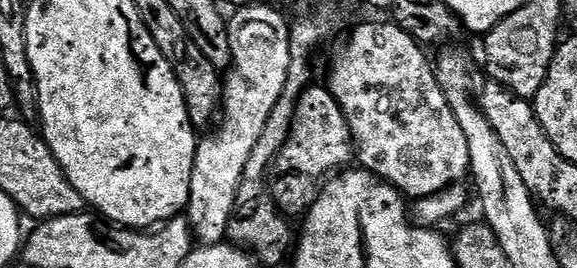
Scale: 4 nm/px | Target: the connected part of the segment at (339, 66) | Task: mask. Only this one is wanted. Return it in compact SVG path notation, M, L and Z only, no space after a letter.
M396 22L388 23L361 24L350 34L349 41L345 44L345 49L338 54L337 61L333 64L333 77L327 81L327 87L330 94L335 98L335 102L339 102L339 106L343 110L343 118L347 118L347 126L353 135L356 163L364 171L372 172L373 175L381 177L388 184L392 184L406 197L420 198L435 195L437 192L450 188L452 184L462 183L470 175L467 137L463 134L463 126L459 126L459 122L455 118L455 114L439 86L434 65L431 63L431 60L425 57L426 49L413 40L411 34L407 34Z

